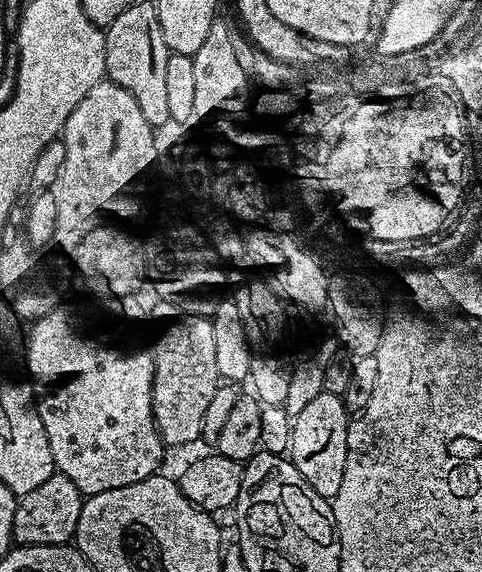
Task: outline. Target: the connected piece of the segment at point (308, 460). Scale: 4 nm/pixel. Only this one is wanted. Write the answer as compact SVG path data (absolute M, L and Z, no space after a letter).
M321 391L305 409L293 416L290 427L290 451L288 458L294 468L320 493L320 497L333 500L340 493L340 481L344 481L344 461L348 457L348 429L351 412L346 409L345 398L336 393Z

